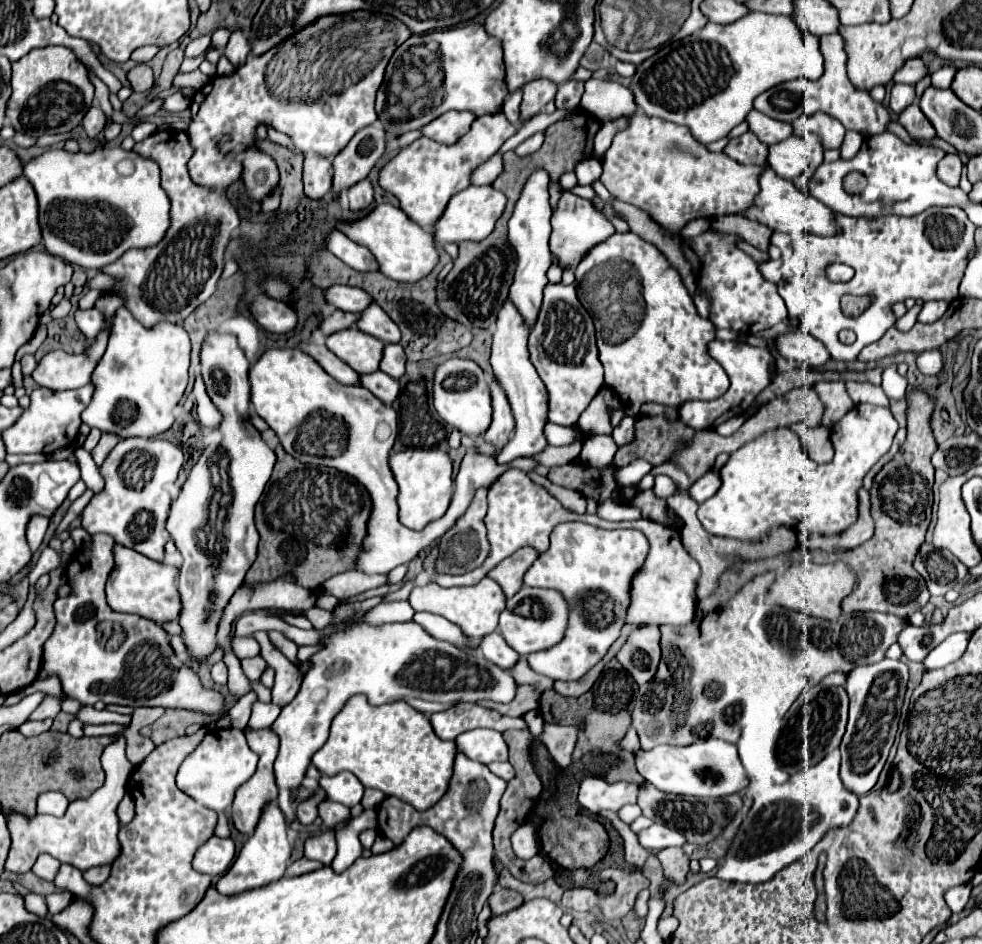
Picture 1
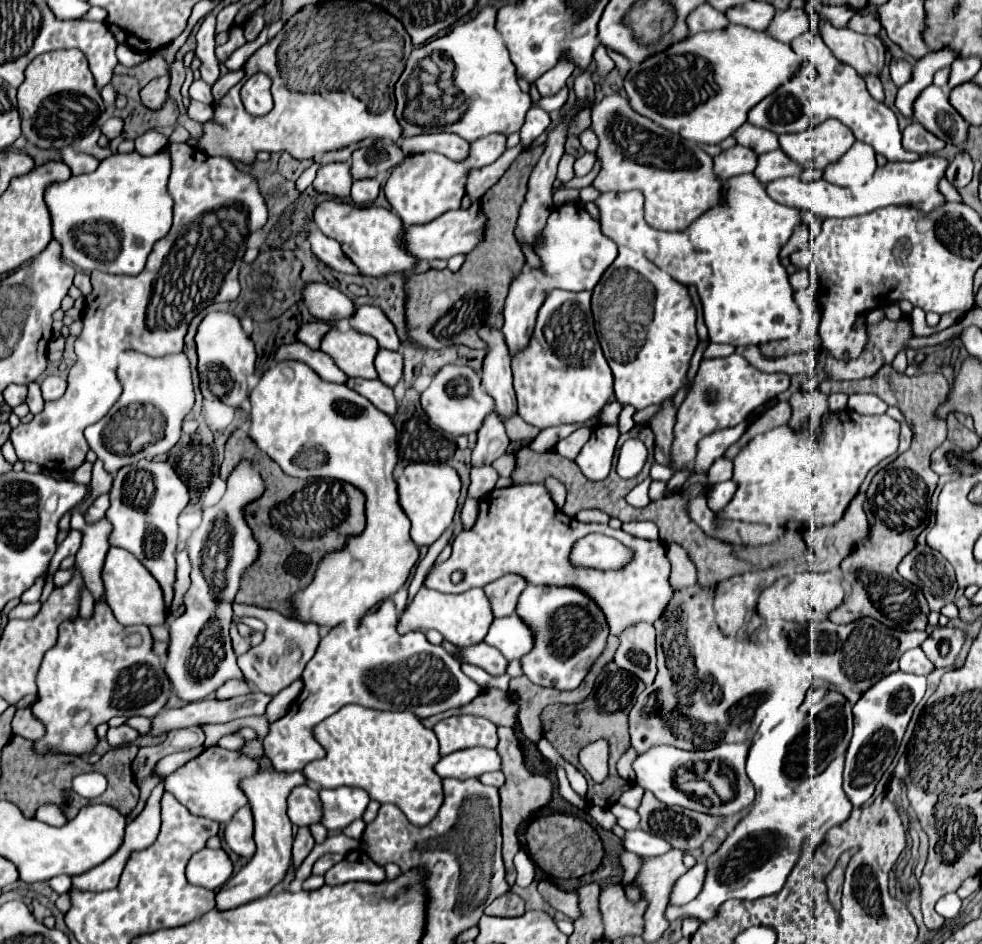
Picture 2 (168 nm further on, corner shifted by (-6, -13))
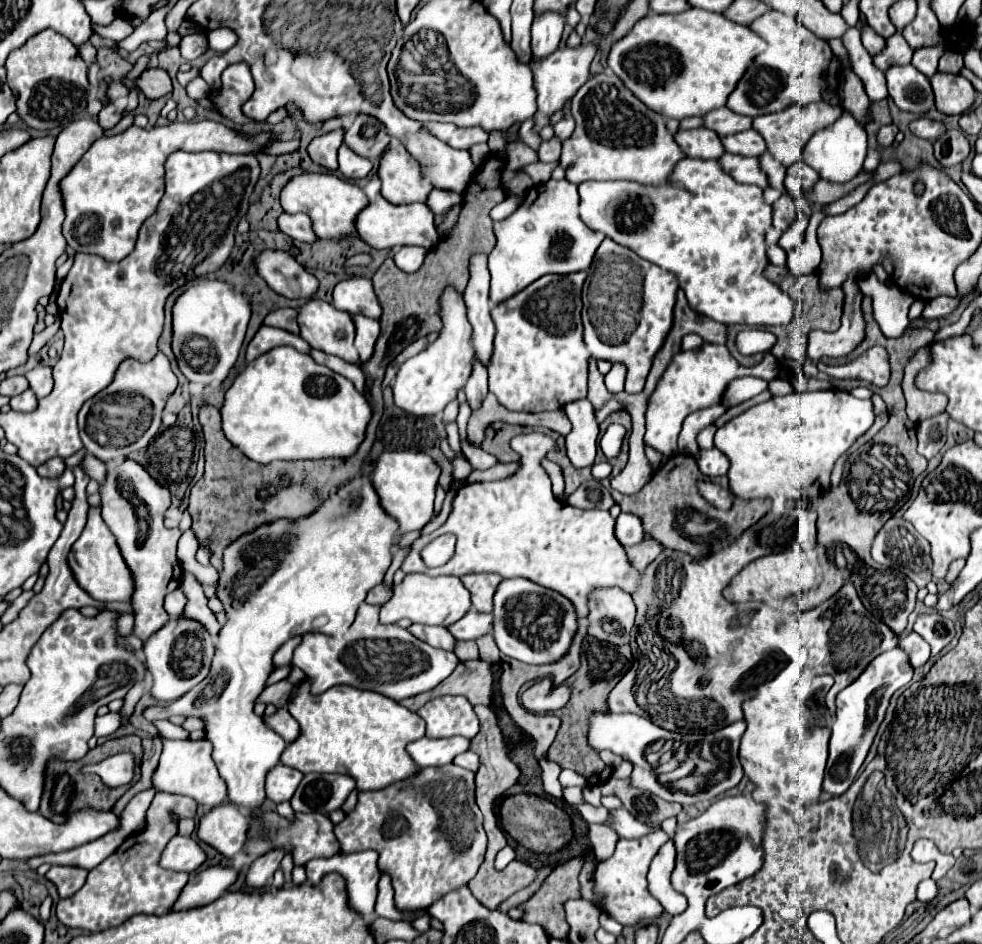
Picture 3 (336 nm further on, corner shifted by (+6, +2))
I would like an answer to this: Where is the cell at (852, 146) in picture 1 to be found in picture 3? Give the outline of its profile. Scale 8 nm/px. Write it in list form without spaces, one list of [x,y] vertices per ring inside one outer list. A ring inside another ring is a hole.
[[[849,111],[841,113],[843,117],[839,117],[833,125],[817,131],[805,151],[803,151],[803,159],[809,167],[813,167],[821,179],[831,181],[831,183],[847,183],[851,179],[855,179],[863,167],[865,155],[867,155],[867,133],[865,129],[855,121],[855,117]]]

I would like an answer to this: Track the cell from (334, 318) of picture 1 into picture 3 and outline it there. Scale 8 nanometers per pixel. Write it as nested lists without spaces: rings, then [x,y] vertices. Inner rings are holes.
[[[277,309],[273,313],[269,313],[265,319],[263,319],[263,325],[269,325],[269,327],[279,327],[279,329],[285,329],[293,335],[299,335],[299,327],[297,327],[297,311],[295,309]]]

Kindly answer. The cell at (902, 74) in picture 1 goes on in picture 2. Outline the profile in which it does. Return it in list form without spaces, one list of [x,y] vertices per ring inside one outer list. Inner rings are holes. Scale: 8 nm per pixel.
[[[893,58],[893,60],[889,62],[889,70],[891,70],[891,78],[893,78],[895,86],[907,84],[907,82],[911,80],[911,76],[913,76],[913,66],[911,66],[909,62],[897,60],[897,58]]]

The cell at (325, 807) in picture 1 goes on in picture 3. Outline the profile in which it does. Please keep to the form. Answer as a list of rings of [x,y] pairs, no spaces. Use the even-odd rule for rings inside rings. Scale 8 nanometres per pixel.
[[[275,765],[269,773],[267,773],[267,781],[265,781],[265,791],[267,797],[275,803],[281,801],[289,801],[293,797],[293,791],[297,789],[299,781],[303,779],[303,775],[297,769],[285,767],[285,765]]]

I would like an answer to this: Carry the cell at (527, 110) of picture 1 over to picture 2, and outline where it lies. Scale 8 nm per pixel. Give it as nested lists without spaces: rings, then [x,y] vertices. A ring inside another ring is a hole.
[[[561,60],[559,66],[551,68],[551,72],[545,72],[537,82],[537,90],[541,96],[553,96],[555,92],[559,92],[565,84],[567,84],[567,78],[573,74],[573,68],[571,64],[567,64],[567,60]]]

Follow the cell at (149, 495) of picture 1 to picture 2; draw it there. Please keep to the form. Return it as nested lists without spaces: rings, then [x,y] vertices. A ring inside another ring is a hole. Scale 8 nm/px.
[[[139,460],[131,466],[123,466],[113,480],[109,492],[111,508],[107,510],[107,520],[113,530],[109,534],[109,544],[131,552],[161,584],[165,594],[165,604],[173,600],[175,582],[175,548],[177,548],[177,516],[189,502],[189,488],[177,474],[171,462]]]

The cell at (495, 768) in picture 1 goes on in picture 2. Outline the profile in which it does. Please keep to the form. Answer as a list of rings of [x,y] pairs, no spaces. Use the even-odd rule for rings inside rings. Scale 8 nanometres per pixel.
[[[489,772],[489,774],[479,776],[479,780],[481,780],[483,784],[491,784],[491,786],[495,786],[495,788],[501,788],[501,786],[505,784],[503,772]]]

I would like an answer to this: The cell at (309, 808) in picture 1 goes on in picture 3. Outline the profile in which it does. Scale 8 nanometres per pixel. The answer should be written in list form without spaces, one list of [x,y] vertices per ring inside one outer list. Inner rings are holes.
[[[275,849],[275,851],[269,851],[265,853],[263,857],[255,859],[247,871],[247,877],[245,877],[245,885],[255,889],[255,891],[261,891],[267,887],[269,879],[273,877],[273,873],[279,869],[279,863],[283,859],[283,851],[281,849]]]

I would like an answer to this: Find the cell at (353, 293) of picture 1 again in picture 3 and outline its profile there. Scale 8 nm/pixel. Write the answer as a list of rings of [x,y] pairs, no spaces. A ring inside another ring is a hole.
[[[263,251],[255,259],[255,269],[275,293],[289,299],[309,299],[319,287],[317,279],[285,251]]]

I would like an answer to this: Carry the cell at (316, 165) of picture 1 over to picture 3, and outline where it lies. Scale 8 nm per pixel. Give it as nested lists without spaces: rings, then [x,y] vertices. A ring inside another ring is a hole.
[[[337,129],[337,131],[317,135],[307,147],[309,157],[315,163],[335,171],[337,169],[337,149],[343,143],[343,135],[345,135],[345,129]]]

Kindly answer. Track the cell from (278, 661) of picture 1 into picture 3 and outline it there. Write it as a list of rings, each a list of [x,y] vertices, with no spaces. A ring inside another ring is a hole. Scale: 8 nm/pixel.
[[[183,573],[181,589],[185,591],[185,595],[187,595],[189,601],[187,601],[185,611],[183,611],[179,617],[185,617],[185,619],[191,619],[191,621],[201,623],[201,625],[207,629],[207,633],[209,633],[211,637],[215,637],[215,635],[219,633],[221,625],[217,623],[213,611],[207,607],[207,597],[205,597],[203,589],[199,587],[195,575],[191,575],[191,573]]]

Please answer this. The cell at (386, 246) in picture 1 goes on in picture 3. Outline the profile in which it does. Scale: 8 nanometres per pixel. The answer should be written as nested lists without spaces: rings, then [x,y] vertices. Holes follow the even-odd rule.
[[[301,173],[287,181],[287,185],[281,189],[281,207],[287,213],[307,213],[313,225],[313,233],[317,237],[327,239],[339,239],[341,235],[353,235],[355,229],[355,217],[357,213],[369,203],[365,193],[349,183],[347,179],[337,177],[335,173]]]

